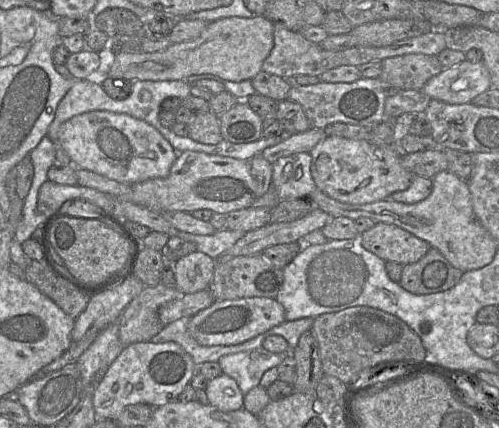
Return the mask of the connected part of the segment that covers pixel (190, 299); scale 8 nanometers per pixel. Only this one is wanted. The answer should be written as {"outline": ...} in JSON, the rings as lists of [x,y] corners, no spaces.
{"outline":[[[209,289],[182,295],[180,298],[165,303],[159,308],[160,322],[165,326],[182,317],[192,317],[209,307],[213,302],[214,299]]]}

